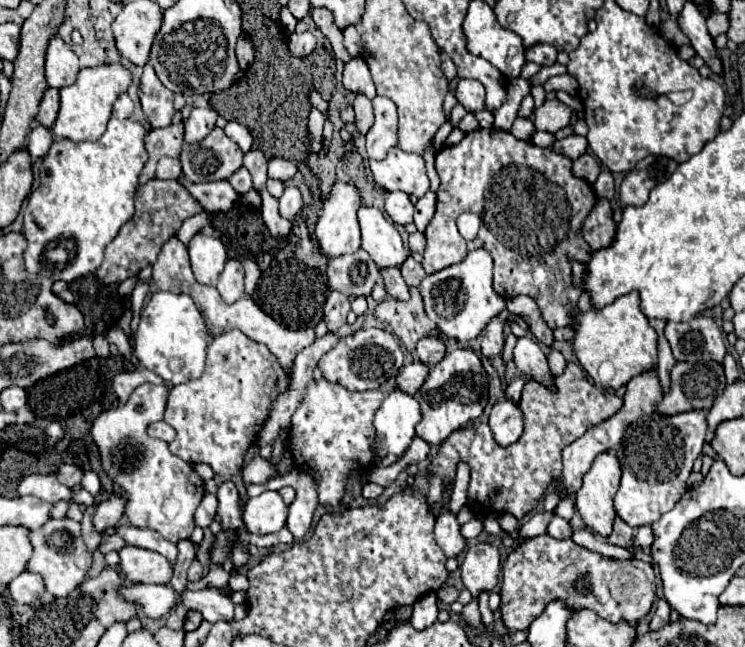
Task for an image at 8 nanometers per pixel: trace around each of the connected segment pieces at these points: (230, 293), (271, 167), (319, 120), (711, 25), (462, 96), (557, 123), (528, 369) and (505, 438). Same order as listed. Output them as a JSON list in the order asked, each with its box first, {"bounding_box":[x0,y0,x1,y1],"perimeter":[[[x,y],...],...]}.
[{"bounding_box":[217,260,245,302],"perimeter":[[[227,260],[225,270],[221,272],[219,284],[217,284],[217,290],[219,290],[219,294],[223,296],[223,300],[235,302],[235,300],[243,298],[243,296],[245,296],[243,282],[245,282],[243,262],[241,262],[241,260]]]},{"bounding_box":[268,158,297,182],"perimeter":[[[271,158],[268,161],[268,178],[279,179],[283,182],[289,182],[297,174],[297,162],[283,160],[283,158]]]},{"bounding_box":[307,108,325,154],"perimeter":[[[313,108],[307,120],[307,130],[309,130],[309,154],[315,154],[321,150],[321,142],[323,142],[323,122],[325,116]]]},{"bounding_box":[707,12,729,36],"perimeter":[[[715,12],[707,18],[707,28],[709,28],[709,34],[711,36],[719,36],[719,34],[725,34],[727,28],[729,28],[729,20],[727,20],[727,14],[721,14],[721,12]]]},{"bounding_box":[455,78,485,110],"perimeter":[[[459,78],[457,82],[457,88],[455,88],[455,98],[459,100],[459,104],[465,108],[465,110],[483,110],[485,104],[485,88],[483,84],[479,84],[477,80],[465,80],[465,78]]]},{"bounding_box":[533,100,571,132],"perimeter":[[[545,100],[533,114],[533,124],[537,130],[545,130],[545,132],[557,132],[565,126],[569,126],[571,122],[571,108],[563,102],[555,100]]]},{"bounding_box":[513,338,553,388],"perimeter":[[[519,338],[517,346],[513,350],[513,360],[515,360],[517,370],[521,374],[527,374],[535,382],[541,382],[541,384],[553,388],[551,386],[553,376],[551,376],[549,366],[547,366],[547,356],[543,354],[543,350],[539,348],[539,344],[535,340]]]},{"bounding_box":[489,402,523,446],"perimeter":[[[497,402],[489,414],[489,426],[499,446],[515,444],[523,432],[523,414],[515,402]]]}]

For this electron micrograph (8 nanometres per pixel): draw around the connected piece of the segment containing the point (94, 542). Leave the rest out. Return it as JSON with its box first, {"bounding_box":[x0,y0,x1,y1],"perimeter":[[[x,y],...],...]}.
{"bounding_box":[81,500,101,552],"perimeter":[[[97,500],[85,510],[85,516],[83,516],[83,520],[81,520],[81,526],[83,526],[83,540],[85,540],[85,544],[87,544],[87,548],[91,550],[91,552],[95,552],[97,548],[99,548],[99,544],[101,544],[101,534],[95,530],[95,526],[93,526],[93,514],[95,514],[95,510],[97,510]]]}

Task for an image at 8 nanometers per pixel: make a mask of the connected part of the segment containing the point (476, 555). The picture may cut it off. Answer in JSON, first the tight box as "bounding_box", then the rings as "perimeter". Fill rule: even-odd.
{"bounding_box":[461,542,501,596],"perimeter":[[[479,542],[469,548],[461,566],[461,578],[465,588],[477,596],[481,590],[493,590],[501,574],[499,546],[491,542]]]}

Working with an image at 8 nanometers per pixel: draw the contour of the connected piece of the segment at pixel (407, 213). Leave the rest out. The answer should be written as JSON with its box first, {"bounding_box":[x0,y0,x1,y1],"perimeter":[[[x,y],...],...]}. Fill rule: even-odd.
{"bounding_box":[385,190,415,226],"perimeter":[[[399,190],[389,192],[385,196],[385,210],[387,210],[387,214],[391,216],[391,220],[395,224],[403,224],[405,226],[405,224],[413,222],[415,206],[413,206],[413,202],[409,200],[409,196],[405,192],[399,192]]]}

